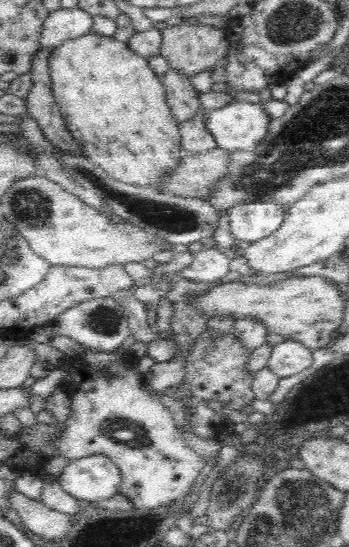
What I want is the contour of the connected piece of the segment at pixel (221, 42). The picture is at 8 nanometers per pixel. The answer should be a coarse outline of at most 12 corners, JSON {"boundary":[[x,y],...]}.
{"boundary":[[226,26],[162,29],[162,57],[190,77],[227,56]]}

